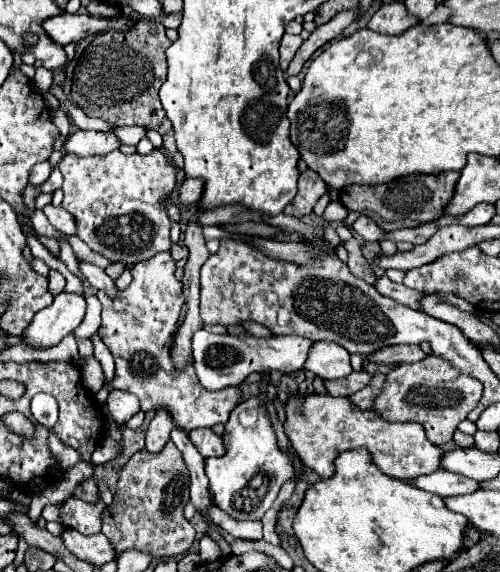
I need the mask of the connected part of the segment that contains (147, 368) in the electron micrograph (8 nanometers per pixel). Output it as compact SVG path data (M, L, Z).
M161 252L149 260L137 262L131 274L133 282L127 290L117 292L115 298L97 292L102 304L99 336L115 358L115 378L97 392L99 404L107 400L109 390L125 390L139 398L143 412L163 408L185 432L215 426L219 422L225 424L231 410L241 402L241 388L205 390L195 376L193 358L183 368L177 368L171 360L171 344L179 326L181 306L185 304L183 284L175 278L175 260L169 252Z

